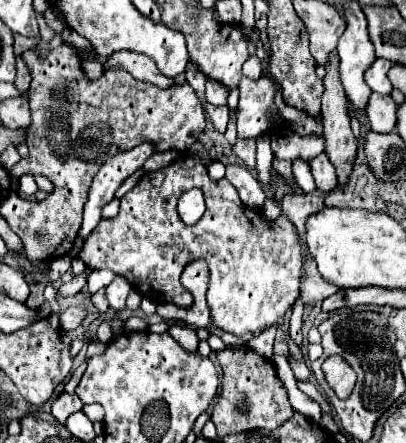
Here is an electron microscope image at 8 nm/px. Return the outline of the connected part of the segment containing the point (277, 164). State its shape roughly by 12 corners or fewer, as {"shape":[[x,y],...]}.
{"shape":[[273,158],[273,168],[287,178],[287,184],[297,186],[291,174],[289,160]]}

